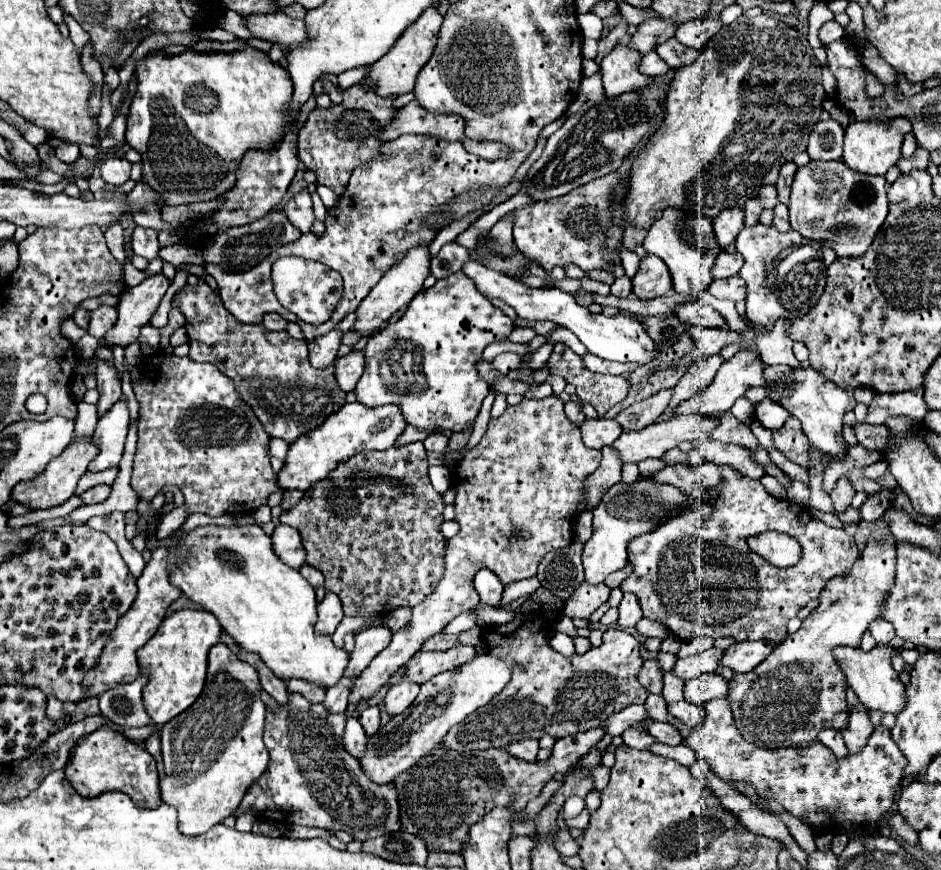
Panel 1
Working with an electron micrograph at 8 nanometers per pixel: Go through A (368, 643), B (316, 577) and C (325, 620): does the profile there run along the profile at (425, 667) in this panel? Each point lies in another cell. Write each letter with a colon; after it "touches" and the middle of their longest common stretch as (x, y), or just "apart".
A: apart
B: apart
C: apart

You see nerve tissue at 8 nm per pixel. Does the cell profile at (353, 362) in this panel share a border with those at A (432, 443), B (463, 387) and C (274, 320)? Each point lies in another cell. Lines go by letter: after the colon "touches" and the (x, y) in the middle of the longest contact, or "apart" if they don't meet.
A: apart
B: touches (362, 372)
C: apart

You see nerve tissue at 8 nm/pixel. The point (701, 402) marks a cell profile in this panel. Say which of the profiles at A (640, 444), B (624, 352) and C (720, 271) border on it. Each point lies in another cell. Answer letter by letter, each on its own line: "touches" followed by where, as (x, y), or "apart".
A: touches (691, 413)
B: apart
C: apart

